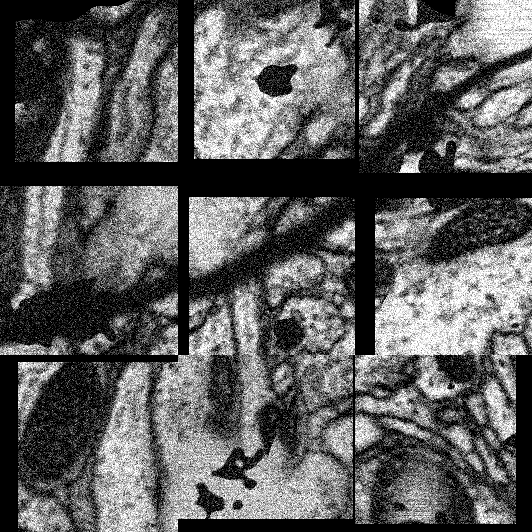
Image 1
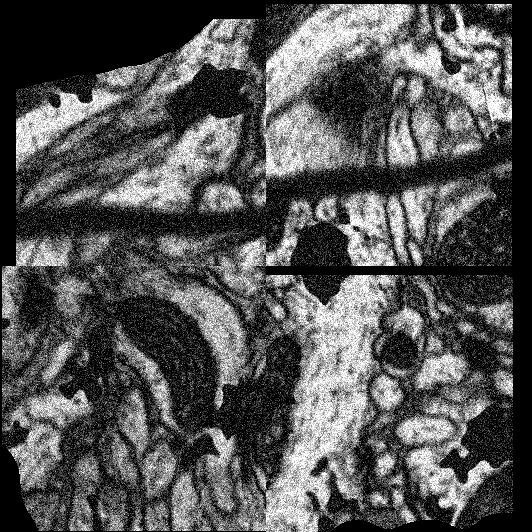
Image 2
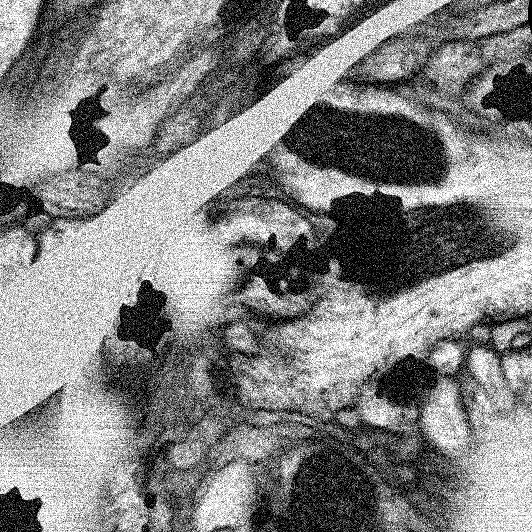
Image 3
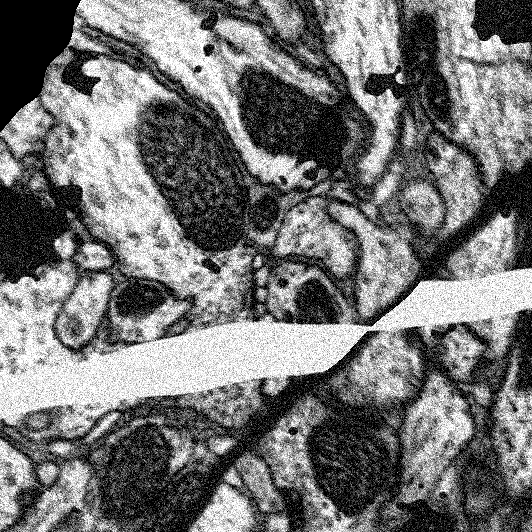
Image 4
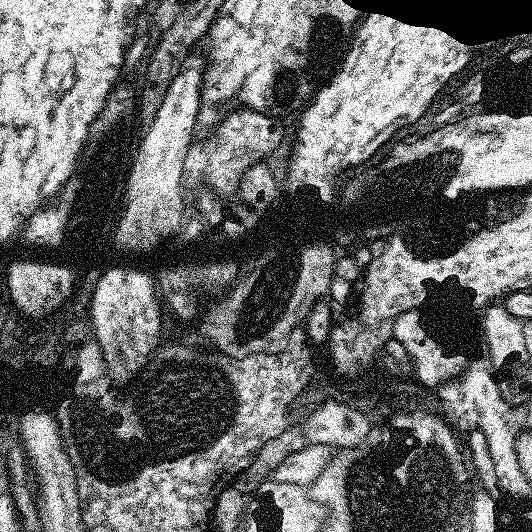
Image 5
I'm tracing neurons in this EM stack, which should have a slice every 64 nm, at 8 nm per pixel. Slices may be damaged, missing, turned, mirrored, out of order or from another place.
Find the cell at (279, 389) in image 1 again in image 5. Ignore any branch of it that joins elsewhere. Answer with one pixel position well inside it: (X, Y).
(318, 330)

